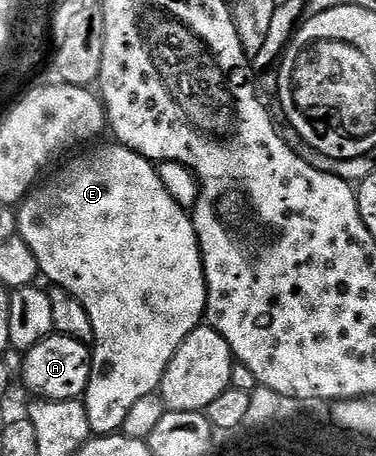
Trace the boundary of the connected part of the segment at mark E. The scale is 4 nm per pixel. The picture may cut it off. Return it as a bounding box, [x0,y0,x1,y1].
[16,143,206,437]

